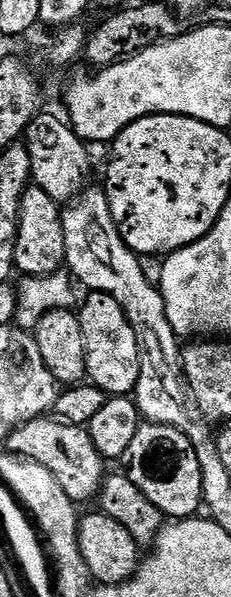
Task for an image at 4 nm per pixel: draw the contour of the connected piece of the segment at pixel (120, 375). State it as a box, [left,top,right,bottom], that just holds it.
[79,292,141,397]

